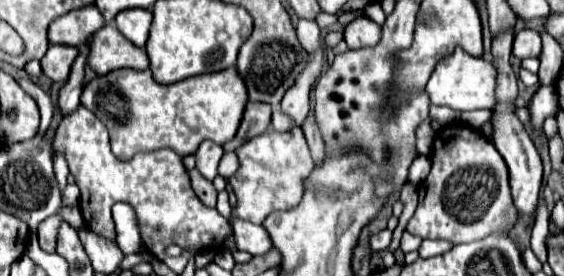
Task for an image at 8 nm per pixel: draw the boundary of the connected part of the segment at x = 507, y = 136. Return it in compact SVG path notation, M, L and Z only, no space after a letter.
M506 29L502 31L494 41L492 41L492 55L494 55L494 67L498 69L498 107L494 109L494 145L498 149L498 153L504 157L508 171L510 171L510 189L512 189L512 201L516 205L516 209L520 213L532 213L536 209L536 201L538 201L538 191L542 185L542 161L540 155L530 139L530 135L526 133L524 125L516 119L514 115L514 105L512 99L518 95L518 87L516 87L516 75L508 63L510 53L512 53L512 39L514 39L514 29Z

